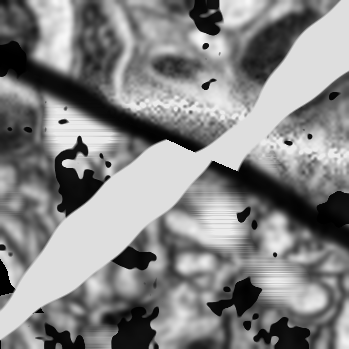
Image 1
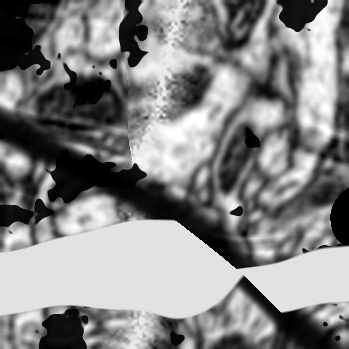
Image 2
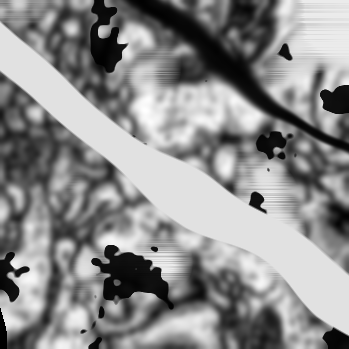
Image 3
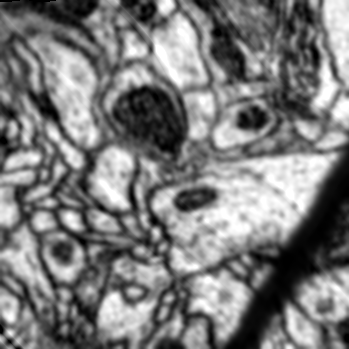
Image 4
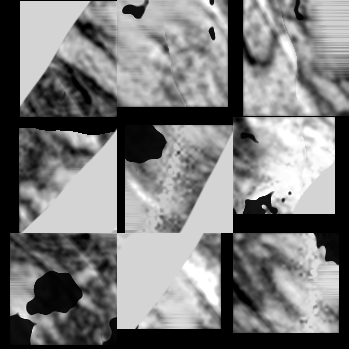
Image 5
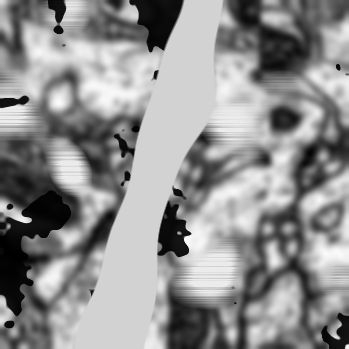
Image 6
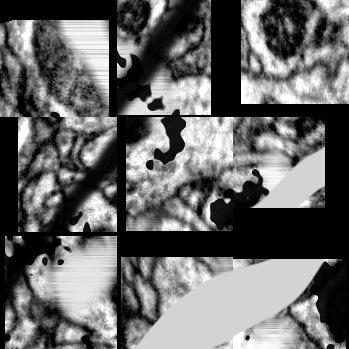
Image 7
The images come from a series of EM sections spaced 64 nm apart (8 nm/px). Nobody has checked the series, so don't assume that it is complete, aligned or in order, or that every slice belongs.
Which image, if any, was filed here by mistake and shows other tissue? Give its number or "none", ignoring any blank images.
5

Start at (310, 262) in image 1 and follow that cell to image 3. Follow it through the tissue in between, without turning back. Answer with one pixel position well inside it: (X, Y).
(124, 241)

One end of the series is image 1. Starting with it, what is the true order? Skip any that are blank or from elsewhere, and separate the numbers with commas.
1, 2, 3, 4, 6, 7

